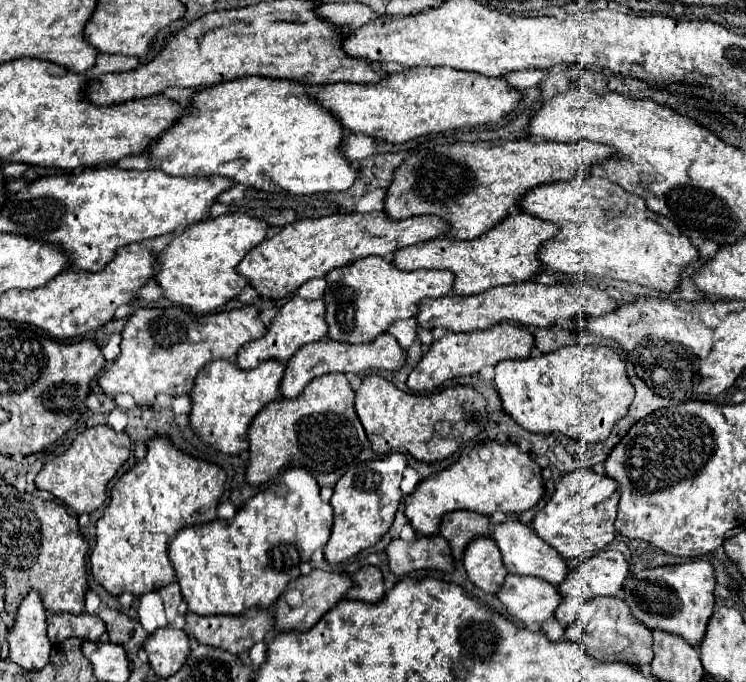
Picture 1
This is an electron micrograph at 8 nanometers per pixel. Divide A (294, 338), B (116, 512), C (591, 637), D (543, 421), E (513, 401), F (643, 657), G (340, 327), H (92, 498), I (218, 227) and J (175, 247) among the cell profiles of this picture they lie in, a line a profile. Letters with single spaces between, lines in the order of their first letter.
A
B
C F
D E
G
H
I J

